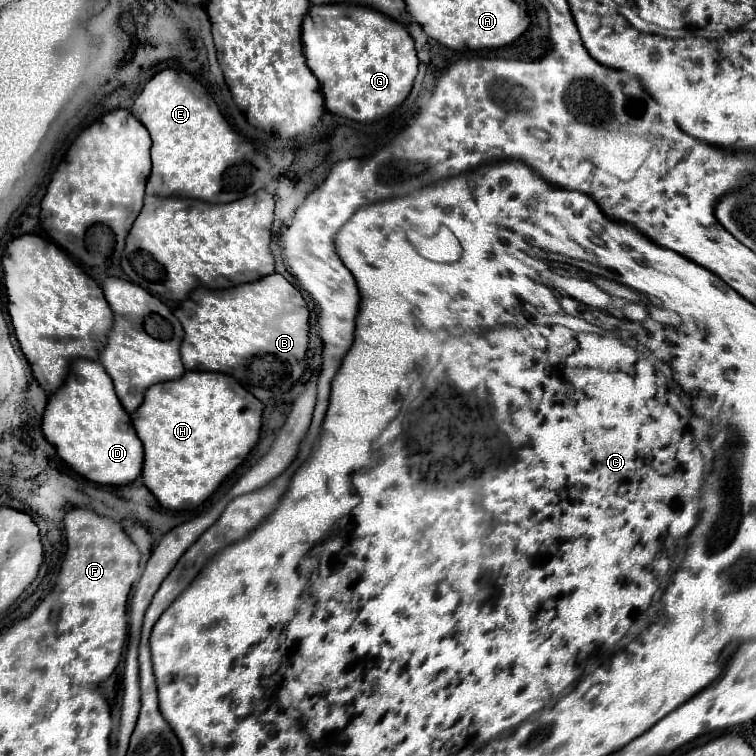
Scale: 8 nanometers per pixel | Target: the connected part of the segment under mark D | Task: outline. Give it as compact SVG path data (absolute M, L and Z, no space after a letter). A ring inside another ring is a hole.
M87 359L73 361L67 381L63 383L61 389L57 389L51 395L51 399L47 403L47 409L43 415L43 433L45 433L47 441L55 445L57 455L69 467L73 467L79 475L83 475L85 479L89 479L93 483L121 487L121 485L133 483L141 475L143 445L141 445L141 441L139 441L139 437L131 425L131 417L121 407L121 403L113 391L111 377L105 373L101 363L87 361Z

